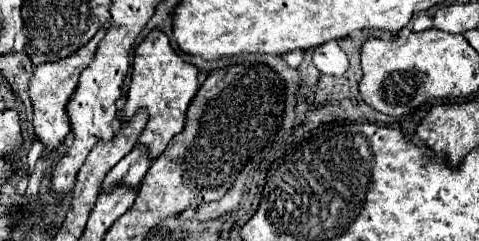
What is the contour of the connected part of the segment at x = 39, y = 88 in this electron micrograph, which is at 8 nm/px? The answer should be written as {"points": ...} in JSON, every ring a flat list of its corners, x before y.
{"points":[[105,24,105,28,101,28,95,34,95,40,91,40,91,44,85,44,83,48,79,48,79,52,75,52,75,56,67,56,67,60,59,60,59,62,51,62,51,64,41,64,39,68,35,68,35,72,29,80,29,98,33,104,33,132,47,152,61,146,71,130,67,114,65,114,67,100,71,98,71,94,77,88,81,70,93,60,95,48,97,48,99,40,105,36,107,28,109,28,109,24]]}

